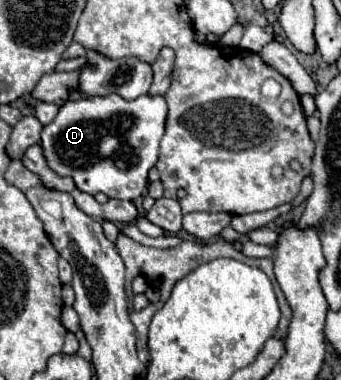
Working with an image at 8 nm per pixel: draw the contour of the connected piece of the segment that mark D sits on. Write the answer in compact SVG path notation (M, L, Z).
M120 94L106 96L80 96L78 100L68 100L60 106L56 118L42 130L42 152L54 174L60 178L68 176L74 180L76 188L96 196L104 192L108 198L116 200L136 200L144 194L148 186L148 172L158 162L158 146L164 134L168 116L168 106L164 96L144 94L136 100L124 100Z

